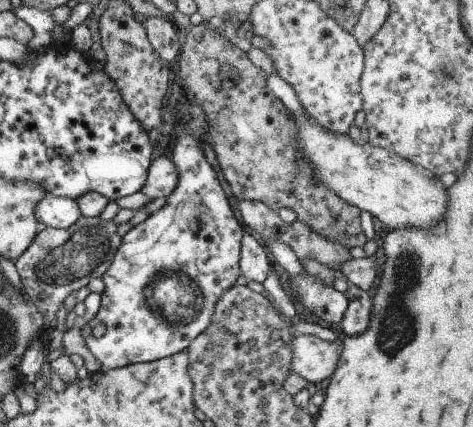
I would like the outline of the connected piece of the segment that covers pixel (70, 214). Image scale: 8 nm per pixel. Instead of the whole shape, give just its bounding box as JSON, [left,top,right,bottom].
[34,193,80,229]

